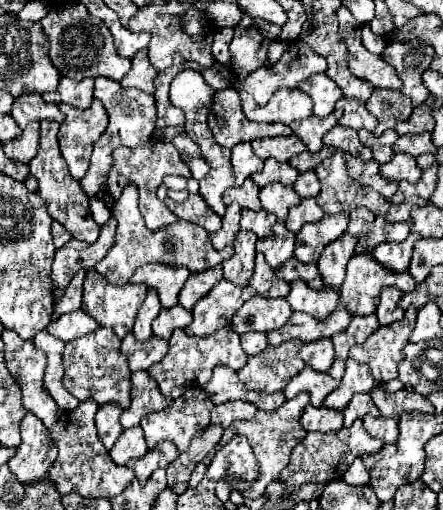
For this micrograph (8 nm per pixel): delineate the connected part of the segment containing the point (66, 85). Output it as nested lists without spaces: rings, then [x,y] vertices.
[[[61,77],[59,87],[55,91],[43,93],[41,97],[51,103],[67,103],[67,105],[73,105],[79,109],[89,107],[93,101],[93,79],[73,81],[73,79]]]

